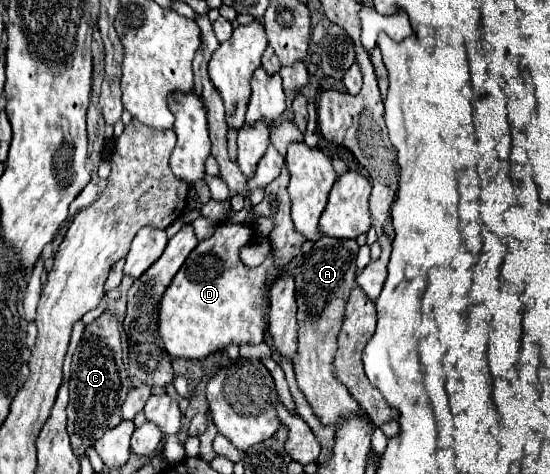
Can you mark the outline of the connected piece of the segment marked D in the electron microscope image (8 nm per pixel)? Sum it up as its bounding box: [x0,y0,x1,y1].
[159,224,273,358]

